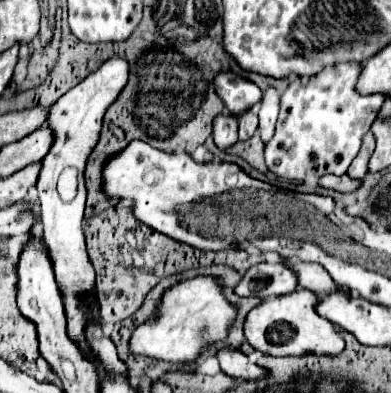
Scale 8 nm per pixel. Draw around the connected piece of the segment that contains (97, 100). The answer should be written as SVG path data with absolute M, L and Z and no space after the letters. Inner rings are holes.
M110 58L96 72L86 76L78 86L68 90L52 108L48 126L54 130L54 144L48 156L42 160L42 172L38 178L38 198L42 206L42 226L44 226L44 246L50 254L54 276L58 288L62 290L68 336L78 344L86 358L96 360L94 352L86 342L86 326L90 322L90 308L96 300L96 278L94 266L86 252L82 218L84 218L84 202L86 202L86 186L84 186L84 168L90 156L90 150L96 146L100 138L102 118L108 106L118 98L128 82L128 62L126 58ZM64 182L72 182L74 190L64 190Z

